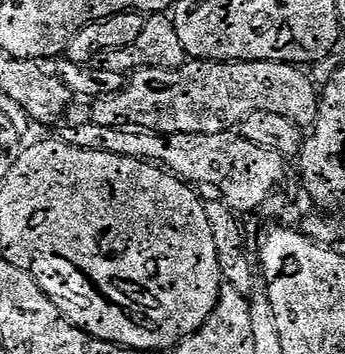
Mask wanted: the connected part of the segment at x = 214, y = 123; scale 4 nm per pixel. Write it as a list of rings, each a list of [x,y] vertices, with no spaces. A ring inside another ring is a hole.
[[[201,60],[187,61],[186,65],[175,70],[143,68],[133,71],[129,75],[126,86],[118,94],[111,94],[105,98],[97,99],[93,103],[94,118],[92,118],[92,122],[95,126],[112,126],[115,128],[134,127],[156,134],[225,134],[233,131],[235,128],[241,127],[242,121],[256,112],[276,112],[276,116],[288,116],[299,124],[306,124],[306,121],[309,123],[318,113],[320,90],[319,87],[314,87],[313,80],[302,70],[305,69],[301,65],[292,62],[204,62]]]

